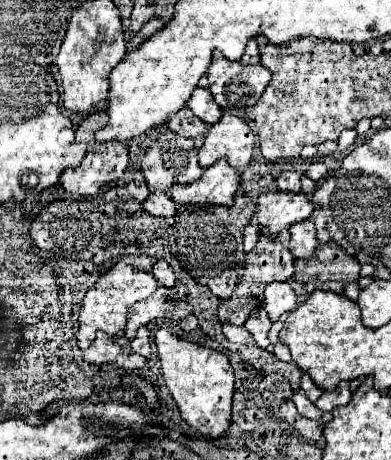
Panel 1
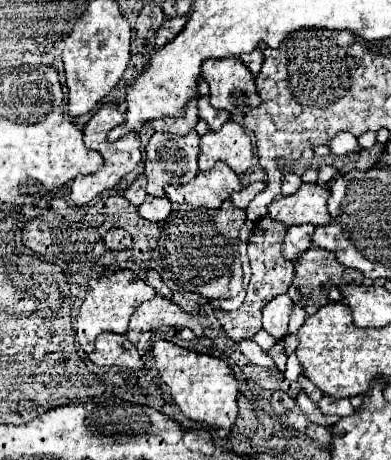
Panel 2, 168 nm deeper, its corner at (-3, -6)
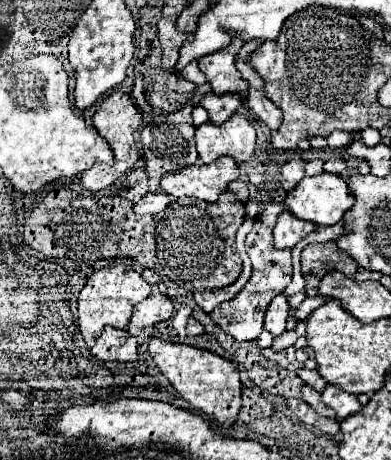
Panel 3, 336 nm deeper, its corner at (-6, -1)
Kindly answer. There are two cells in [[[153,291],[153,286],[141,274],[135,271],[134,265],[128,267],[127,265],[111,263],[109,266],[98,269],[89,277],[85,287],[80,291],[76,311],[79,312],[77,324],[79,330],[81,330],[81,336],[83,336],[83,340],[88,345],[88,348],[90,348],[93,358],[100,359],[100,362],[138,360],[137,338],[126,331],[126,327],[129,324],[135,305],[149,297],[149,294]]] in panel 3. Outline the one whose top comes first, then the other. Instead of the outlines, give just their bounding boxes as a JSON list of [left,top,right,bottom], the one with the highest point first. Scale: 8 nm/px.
[[76,263,153,348],[90,327,138,362]]

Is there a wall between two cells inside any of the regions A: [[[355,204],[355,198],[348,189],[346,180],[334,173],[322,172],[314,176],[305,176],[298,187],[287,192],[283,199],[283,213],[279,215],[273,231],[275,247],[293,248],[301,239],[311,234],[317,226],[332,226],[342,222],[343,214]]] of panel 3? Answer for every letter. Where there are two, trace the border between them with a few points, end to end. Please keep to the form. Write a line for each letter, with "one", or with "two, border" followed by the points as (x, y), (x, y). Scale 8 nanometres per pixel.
A: two, border (284, 210), (289, 210), (297, 218), (303, 218), (317, 225)

